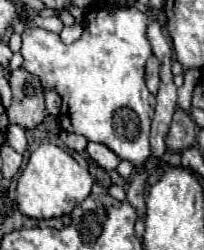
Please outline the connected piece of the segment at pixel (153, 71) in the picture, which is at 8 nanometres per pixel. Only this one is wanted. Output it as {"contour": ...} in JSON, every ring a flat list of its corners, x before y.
{"contour":[[151,56,147,60,147,74,145,74,145,80,147,80,147,88,153,96,157,96,157,90,159,90,159,60,155,56]]}

